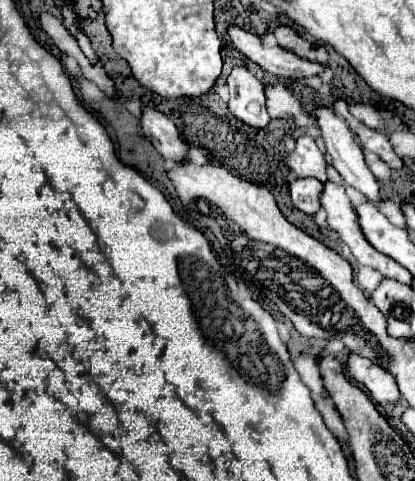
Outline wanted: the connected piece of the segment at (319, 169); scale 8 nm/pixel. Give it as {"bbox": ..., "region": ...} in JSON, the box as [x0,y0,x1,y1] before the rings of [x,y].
{"bbox":[284,136,326,182],"region":[[[298,136],[296,150],[286,154],[284,162],[290,170],[296,172],[296,176],[312,176],[320,182],[326,182],[326,158],[312,136]]]}

